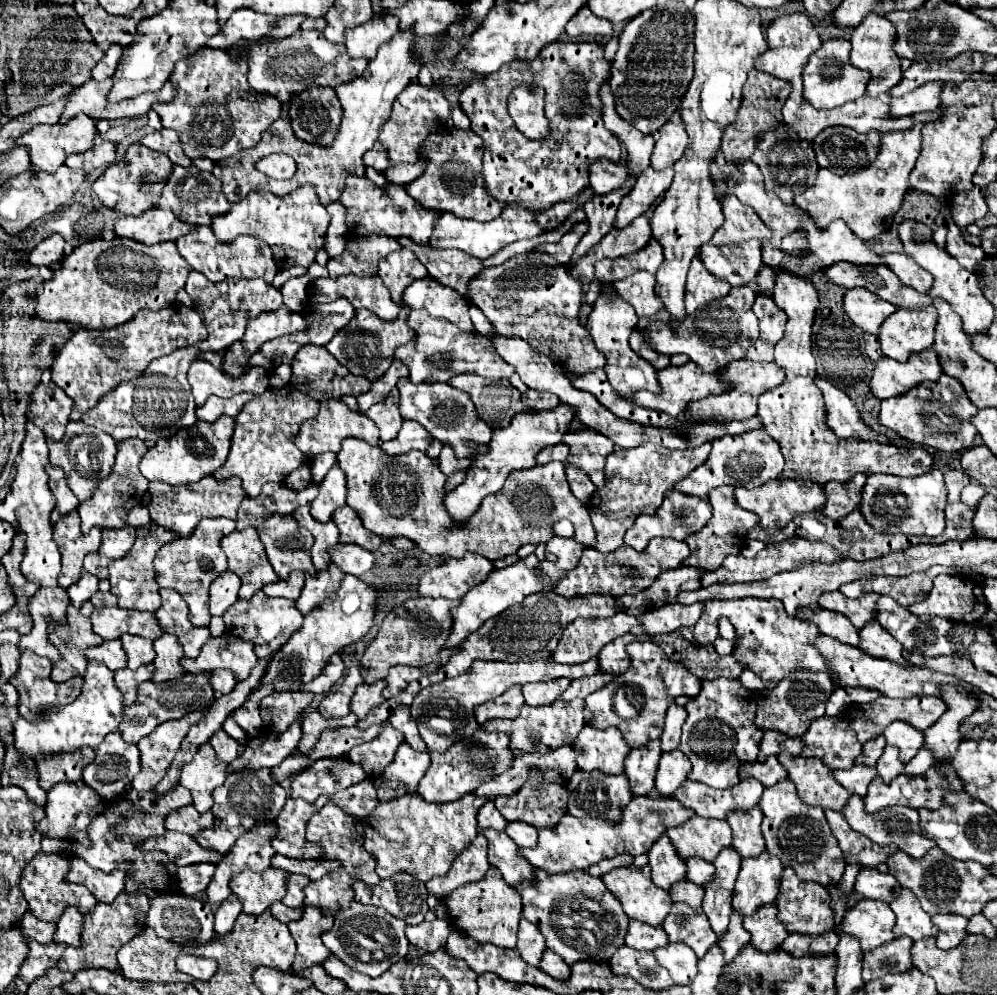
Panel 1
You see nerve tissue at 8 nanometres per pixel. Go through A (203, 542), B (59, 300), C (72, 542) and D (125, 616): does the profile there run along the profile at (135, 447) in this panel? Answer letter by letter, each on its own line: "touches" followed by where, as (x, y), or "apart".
A: apart
B: apart
C: touches (80, 525)
D: apart

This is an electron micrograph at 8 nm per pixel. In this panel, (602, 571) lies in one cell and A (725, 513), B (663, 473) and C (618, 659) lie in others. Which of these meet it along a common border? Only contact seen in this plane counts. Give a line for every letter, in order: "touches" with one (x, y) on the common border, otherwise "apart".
A: touches (688, 554)
B: touches (602, 553)
C: apart

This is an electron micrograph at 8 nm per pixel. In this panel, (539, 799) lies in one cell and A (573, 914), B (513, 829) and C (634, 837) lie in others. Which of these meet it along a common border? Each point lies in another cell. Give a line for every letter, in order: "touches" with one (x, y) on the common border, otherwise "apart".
A: apart
B: touches (525, 822)
C: touches (556, 824)

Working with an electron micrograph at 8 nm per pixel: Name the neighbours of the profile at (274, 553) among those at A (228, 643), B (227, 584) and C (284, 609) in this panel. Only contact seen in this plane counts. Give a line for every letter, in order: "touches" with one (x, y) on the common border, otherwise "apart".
A: apart
B: apart
C: apart

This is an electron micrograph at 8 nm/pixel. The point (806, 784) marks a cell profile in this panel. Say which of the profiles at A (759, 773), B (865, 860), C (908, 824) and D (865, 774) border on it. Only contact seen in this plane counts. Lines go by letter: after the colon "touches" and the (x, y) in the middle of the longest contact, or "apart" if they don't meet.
A: touches (782, 765)
B: touches (834, 810)
C: touches (846, 804)
D: touches (840, 784)

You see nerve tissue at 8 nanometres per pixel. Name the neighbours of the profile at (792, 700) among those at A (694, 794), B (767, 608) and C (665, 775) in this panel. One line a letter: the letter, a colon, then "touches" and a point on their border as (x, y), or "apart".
A: apart
B: touches (821, 672)
C: apart

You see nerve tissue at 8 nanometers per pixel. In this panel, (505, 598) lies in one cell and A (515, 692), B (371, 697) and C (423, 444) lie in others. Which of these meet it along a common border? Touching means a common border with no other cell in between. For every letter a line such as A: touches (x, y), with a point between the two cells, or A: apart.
A: apart
B: apart
C: apart

